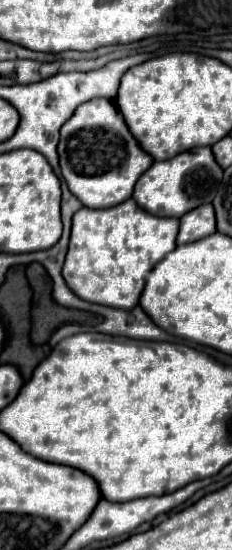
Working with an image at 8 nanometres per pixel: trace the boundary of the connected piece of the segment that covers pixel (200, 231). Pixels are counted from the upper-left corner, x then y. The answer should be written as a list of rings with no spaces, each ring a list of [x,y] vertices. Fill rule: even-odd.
[[[211,205],[197,207],[197,211],[189,211],[189,215],[181,217],[179,225],[179,235],[177,235],[177,245],[193,243],[203,239],[205,235],[215,233],[215,213]]]

